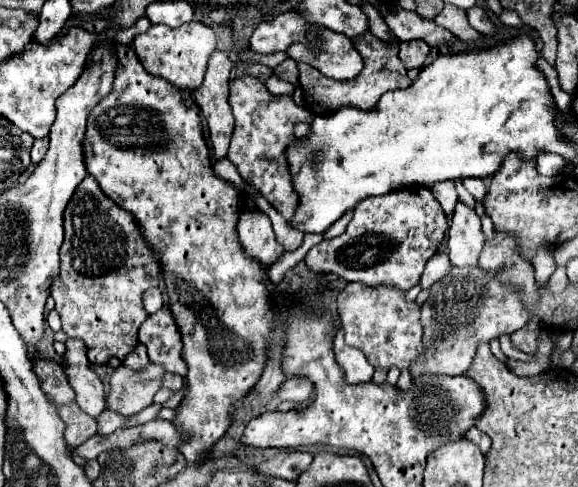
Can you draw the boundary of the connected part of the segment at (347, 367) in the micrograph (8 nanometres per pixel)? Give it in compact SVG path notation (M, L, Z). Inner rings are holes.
M336 332L334 336L334 354L336 362L344 370L344 380L348 384L360 384L360 382L370 382L374 368L366 360L366 356L360 350L348 350L344 342L344 332Z

